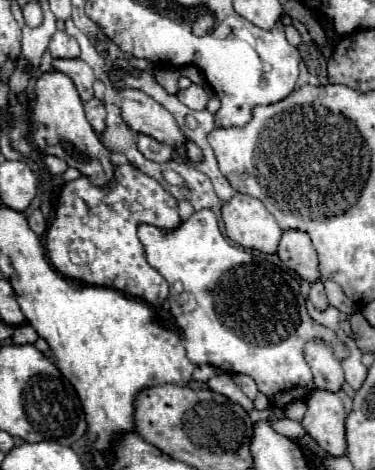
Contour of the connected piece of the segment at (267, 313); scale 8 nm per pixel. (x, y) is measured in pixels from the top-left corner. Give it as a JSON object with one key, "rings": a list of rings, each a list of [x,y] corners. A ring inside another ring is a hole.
{"rings":[[[210,209],[196,211],[188,221],[184,221],[176,231],[164,233],[152,225],[140,225],[138,237],[146,249],[148,263],[168,281],[170,285],[170,311],[180,327],[180,341],[188,353],[188,359],[196,365],[212,363],[226,373],[244,373],[252,377],[258,389],[270,399],[276,409],[284,409],[290,403],[306,401],[306,397],[314,389],[314,379],[310,365],[304,359],[304,347],[310,341],[326,343],[338,361],[346,361],[350,351],[346,343],[328,327],[316,323],[306,311],[306,299],[300,293],[300,283],[294,273],[270,263],[264,257],[254,257],[252,251],[244,251],[244,247],[234,245],[224,239],[218,231],[216,215]],[[182,293],[190,293],[196,299],[194,309],[186,309],[180,301]]]}

